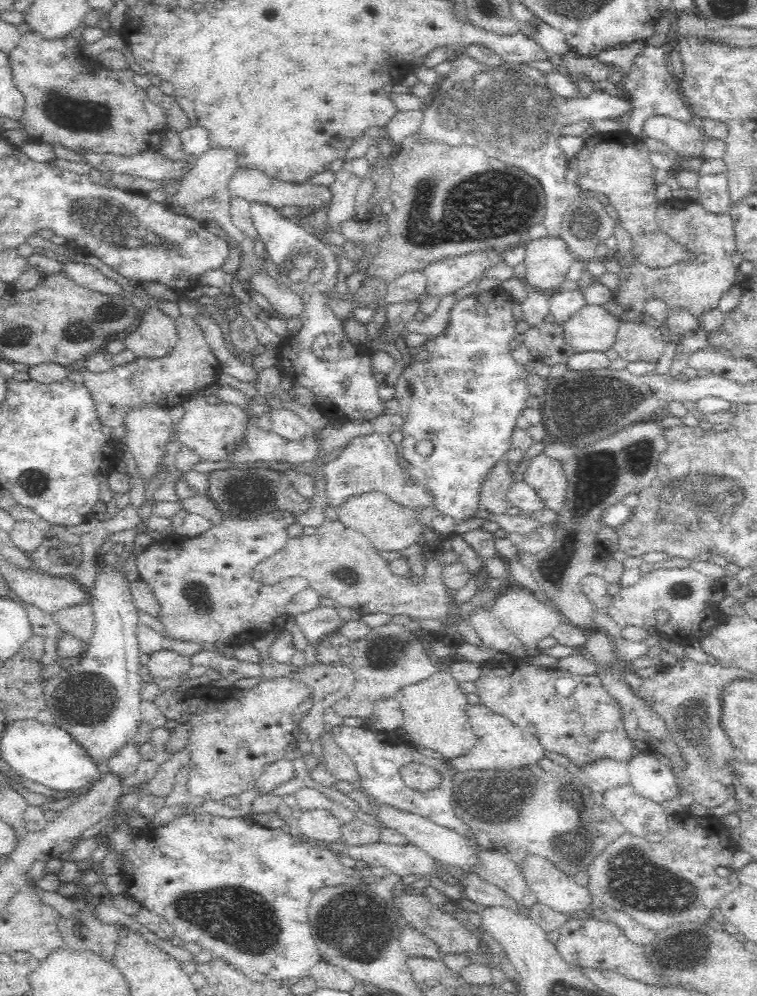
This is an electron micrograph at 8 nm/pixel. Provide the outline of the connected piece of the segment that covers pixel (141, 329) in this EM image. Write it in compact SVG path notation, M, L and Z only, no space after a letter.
M158 306L140 311L138 324L124 335L124 345L136 357L158 358L167 355L178 342L175 321Z

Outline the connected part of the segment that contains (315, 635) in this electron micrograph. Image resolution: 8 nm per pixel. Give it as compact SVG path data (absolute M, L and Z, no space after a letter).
M318 606L306 614L293 618L298 630L304 634L307 644L317 645L324 637L338 632L344 624L335 606Z

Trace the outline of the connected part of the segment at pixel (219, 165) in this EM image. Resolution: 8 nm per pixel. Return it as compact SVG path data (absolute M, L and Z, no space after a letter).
M209 148L202 153L200 158L196 159L191 172L182 180L180 188L174 194L168 196L163 201L167 209L174 214L186 215L194 220L206 222L215 220L222 226L223 230L232 236L238 244L246 242L248 238L239 228L234 226L231 221L231 196L228 189L228 184L236 172L237 157L229 150L220 150L219 148Z

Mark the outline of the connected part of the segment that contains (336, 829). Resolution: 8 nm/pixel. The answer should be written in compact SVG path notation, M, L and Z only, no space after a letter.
M308 810L298 819L298 829L308 838L318 841L336 842L340 840L342 823L326 810Z

